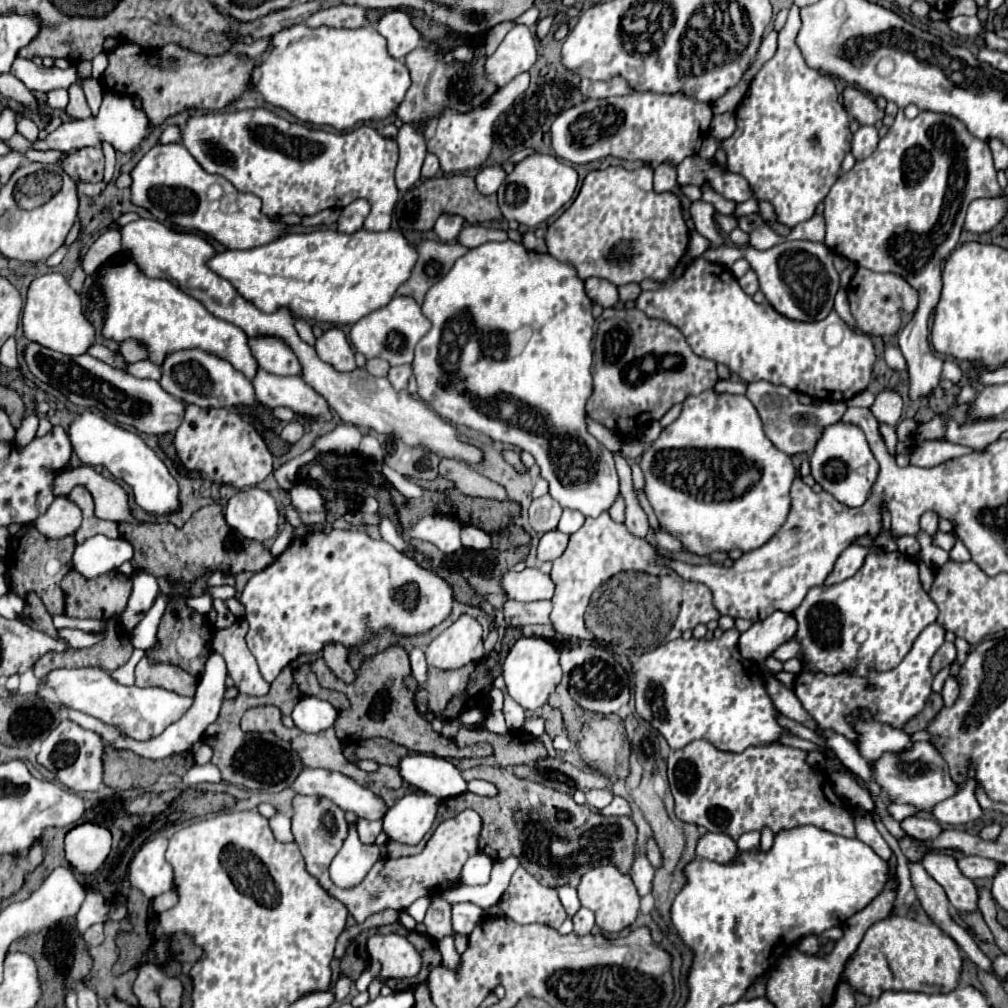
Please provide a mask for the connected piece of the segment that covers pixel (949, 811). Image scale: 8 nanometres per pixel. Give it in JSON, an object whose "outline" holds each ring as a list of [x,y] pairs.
{"outline":[[[970,779],[964,789],[956,791],[950,799],[944,799],[942,803],[938,803],[938,807],[934,807],[932,815],[936,817],[936,821],[940,821],[944,825],[964,825],[964,823],[980,819],[984,815],[984,811],[980,807],[980,803],[976,801],[974,781]]]}

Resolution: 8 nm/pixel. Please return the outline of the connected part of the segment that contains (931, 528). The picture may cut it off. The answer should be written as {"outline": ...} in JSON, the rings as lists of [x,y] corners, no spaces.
{"outline":[[[928,511],[920,519],[920,529],[926,531],[928,535],[934,535],[938,531],[938,515],[934,511]]]}

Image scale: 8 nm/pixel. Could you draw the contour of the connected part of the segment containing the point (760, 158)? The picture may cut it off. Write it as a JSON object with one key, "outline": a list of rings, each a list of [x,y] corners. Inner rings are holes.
{"outline":[[[790,7],[788,21],[778,33],[778,51],[776,55],[762,65],[762,69],[752,79],[744,101],[736,111],[736,131],[732,137],[722,141],[722,149],[728,155],[728,171],[742,175],[758,199],[770,201],[776,209],[778,223],[786,227],[796,227],[802,221],[808,221],[818,203],[828,195],[830,187],[840,175],[840,165],[844,155],[850,151],[850,119],[844,107],[838,103],[838,91],[832,83],[832,77],[816,71],[806,65],[800,49],[796,45],[796,35],[800,29],[798,7]]]}

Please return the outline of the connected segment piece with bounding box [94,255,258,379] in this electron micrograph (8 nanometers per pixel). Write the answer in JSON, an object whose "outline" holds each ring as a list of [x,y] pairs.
{"outline":[[[116,255],[98,269],[94,283],[104,295],[102,335],[106,339],[116,341],[118,345],[126,339],[136,339],[148,351],[148,361],[158,367],[162,365],[162,359],[174,351],[202,349],[226,359],[234,369],[244,373],[248,379],[254,379],[258,361],[252,357],[246,333],[232,323],[214,317],[206,307],[202,307],[202,303],[174,287],[170,281],[150,279],[136,267],[136,263]]]}

